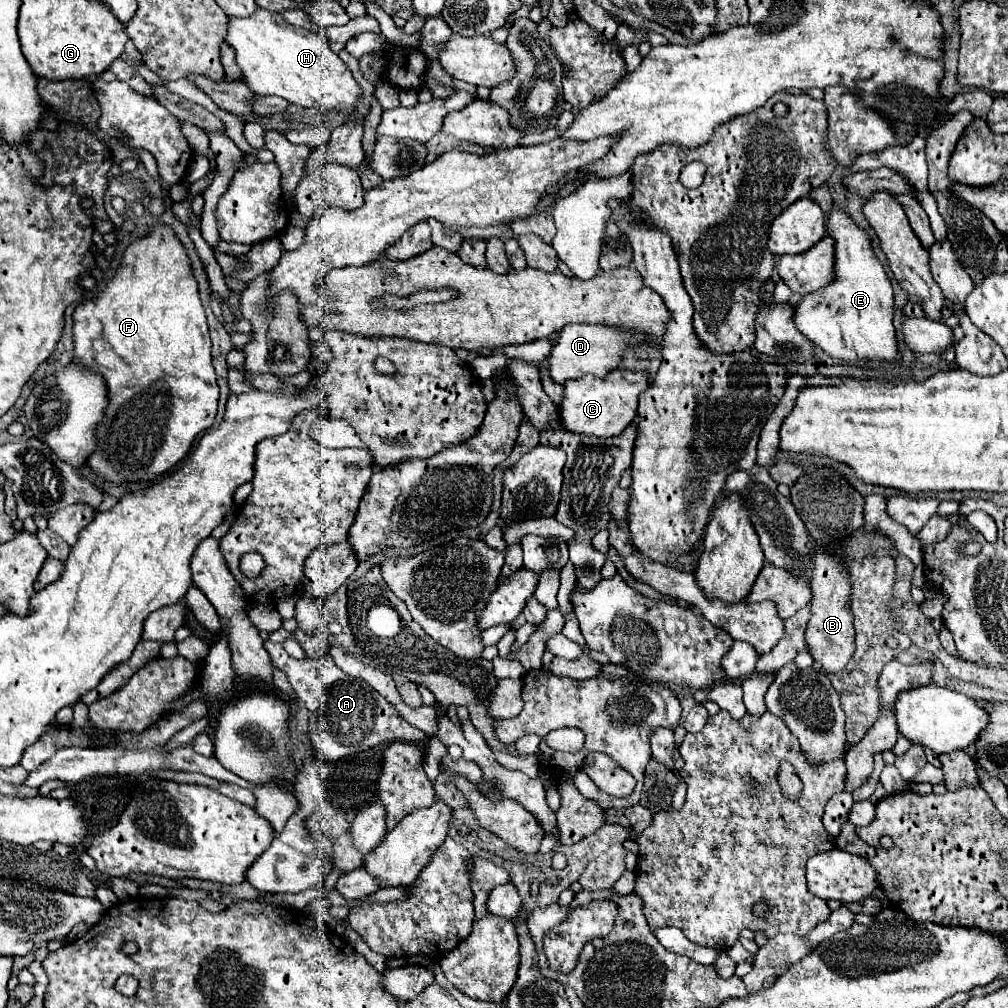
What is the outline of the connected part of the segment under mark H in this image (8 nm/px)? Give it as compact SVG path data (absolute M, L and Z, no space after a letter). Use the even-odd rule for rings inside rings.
M261 8L247 18L229 18L227 26L225 42L235 50L237 66L255 94L275 94L295 106L319 108L323 112L355 108L361 88L343 60L329 48L323 32L295 28L285 24L279 14Z

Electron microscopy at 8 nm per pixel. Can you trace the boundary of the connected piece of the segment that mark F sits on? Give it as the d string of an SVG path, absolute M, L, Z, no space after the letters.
M155 228L147 238L133 242L123 256L123 262L119 266L119 270L115 272L115 278L105 286L105 290L97 292L95 298L79 304L73 312L73 340L75 340L75 364L99 374L105 384L107 384L107 410L101 418L101 422L97 424L95 430L95 438L97 438L97 448L91 452L91 456L87 458L87 466L91 468L91 472L107 482L113 482L117 486L121 484L129 484L129 482L153 482L157 476L169 472L179 460L183 460L183 456L191 450L193 440L207 428L213 426L213 420L217 416L217 400L219 400L219 386L217 386L217 376L213 372L211 366L211 340L209 340L209 330L207 330L207 322L205 322L205 310L201 306L199 300L199 290L197 290L197 282L191 276L191 268L189 268L189 260L187 260L187 252L181 246L181 242L173 236L171 228Z

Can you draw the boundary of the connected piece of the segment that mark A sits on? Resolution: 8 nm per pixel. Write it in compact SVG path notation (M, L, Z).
M271 640L265 642L265 648L271 654L273 664L287 674L297 698L311 712L309 734L315 748L323 752L327 760L337 762L351 754L375 748L383 742L421 742L425 738L425 734L419 728L411 726L405 718L401 718L397 710L383 696L379 696L367 682L353 678L345 674L341 668L337 668L331 656L325 654L323 658L295 660L285 652L283 644Z

